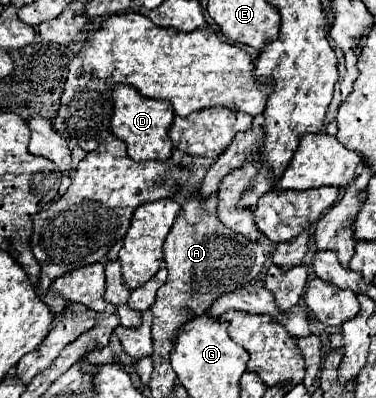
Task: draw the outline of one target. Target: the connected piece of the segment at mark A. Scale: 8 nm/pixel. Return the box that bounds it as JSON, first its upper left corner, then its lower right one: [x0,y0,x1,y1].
[151,193,265,363]

